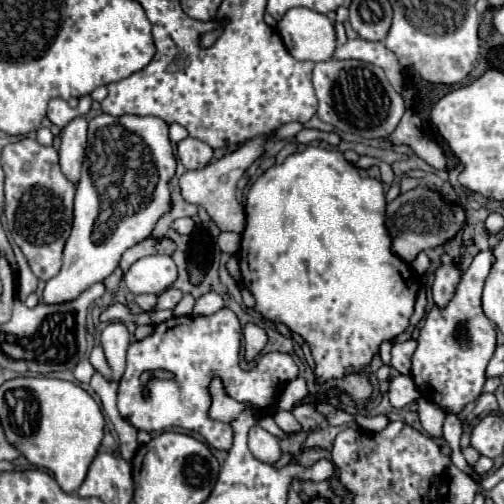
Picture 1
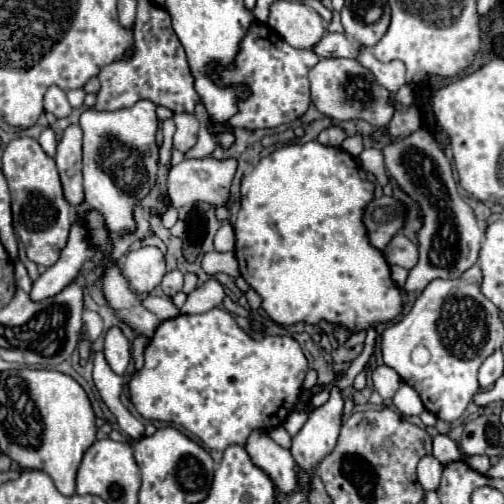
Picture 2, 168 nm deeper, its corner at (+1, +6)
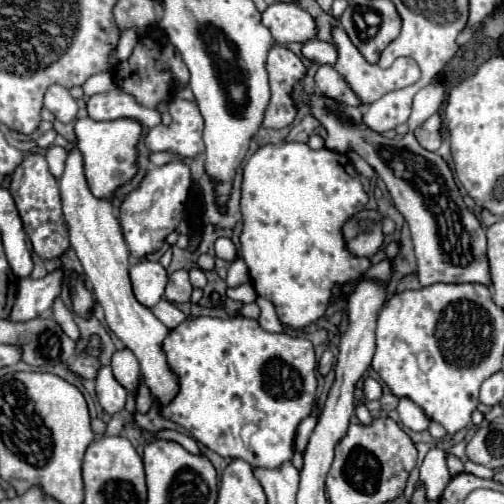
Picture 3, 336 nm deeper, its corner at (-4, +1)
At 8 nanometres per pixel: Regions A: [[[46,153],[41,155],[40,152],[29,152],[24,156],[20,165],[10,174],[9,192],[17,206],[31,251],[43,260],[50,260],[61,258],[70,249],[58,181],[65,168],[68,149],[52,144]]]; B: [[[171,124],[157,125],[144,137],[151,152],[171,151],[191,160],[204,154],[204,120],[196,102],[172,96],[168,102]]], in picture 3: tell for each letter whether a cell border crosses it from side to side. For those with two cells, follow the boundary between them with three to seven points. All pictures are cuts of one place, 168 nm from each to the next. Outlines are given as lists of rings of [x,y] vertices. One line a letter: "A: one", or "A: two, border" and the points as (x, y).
A: two, border (44, 155), (49, 172), (57, 180)
B: one

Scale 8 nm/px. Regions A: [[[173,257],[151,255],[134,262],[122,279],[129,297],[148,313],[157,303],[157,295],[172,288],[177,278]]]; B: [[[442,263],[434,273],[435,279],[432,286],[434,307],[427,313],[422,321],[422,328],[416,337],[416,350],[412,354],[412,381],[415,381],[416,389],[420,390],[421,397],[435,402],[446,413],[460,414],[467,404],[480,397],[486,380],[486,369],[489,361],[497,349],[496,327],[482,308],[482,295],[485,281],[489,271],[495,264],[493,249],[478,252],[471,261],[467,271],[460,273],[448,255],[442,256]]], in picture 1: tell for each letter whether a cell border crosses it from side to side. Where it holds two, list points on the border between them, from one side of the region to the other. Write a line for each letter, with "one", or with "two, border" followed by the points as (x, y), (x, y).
A: two, border (129, 295), (138, 295), (140, 293), (154, 293), (156, 295)
B: two, border (462, 275), (446, 305), (442, 308), (437, 305), (434, 306)

